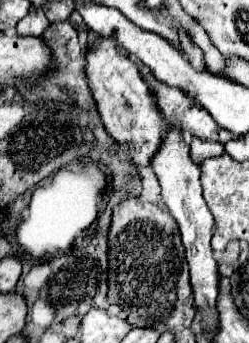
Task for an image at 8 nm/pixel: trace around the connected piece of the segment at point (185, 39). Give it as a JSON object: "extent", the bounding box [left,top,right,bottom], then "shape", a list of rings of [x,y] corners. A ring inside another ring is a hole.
{"extent":[179,28,203,70],"shape":[[[179,28],[179,38],[181,38],[181,48],[183,48],[185,58],[191,62],[193,68],[203,70],[203,52],[201,52],[201,48],[191,42],[189,34],[183,28]]]}

